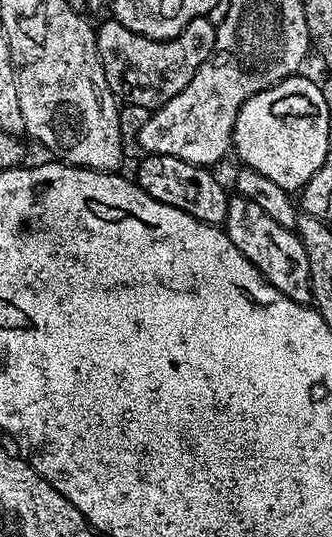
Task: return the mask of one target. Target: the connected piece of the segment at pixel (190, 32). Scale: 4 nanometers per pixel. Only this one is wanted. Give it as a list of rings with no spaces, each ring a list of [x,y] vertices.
[[[207,16],[195,18],[175,38],[146,38],[125,28],[118,20],[98,27],[95,46],[99,50],[105,80],[109,80],[109,88],[116,99],[144,106],[147,112],[154,112],[173,100],[173,96],[180,94],[189,80],[193,80],[203,61],[215,49],[217,26],[211,20]]]

